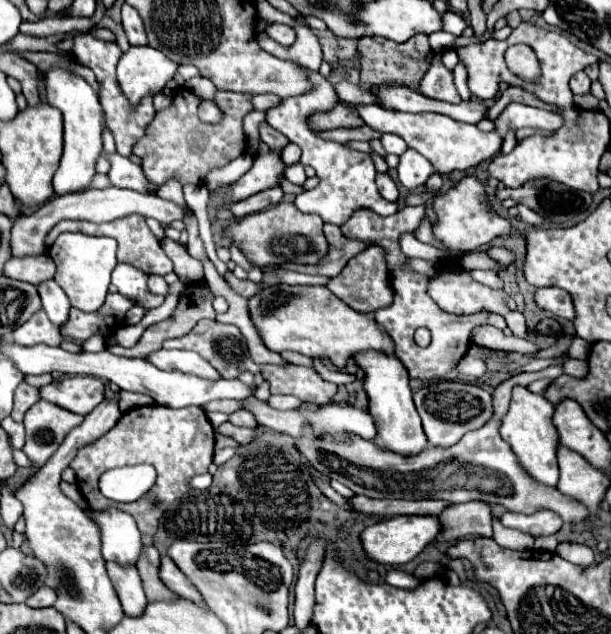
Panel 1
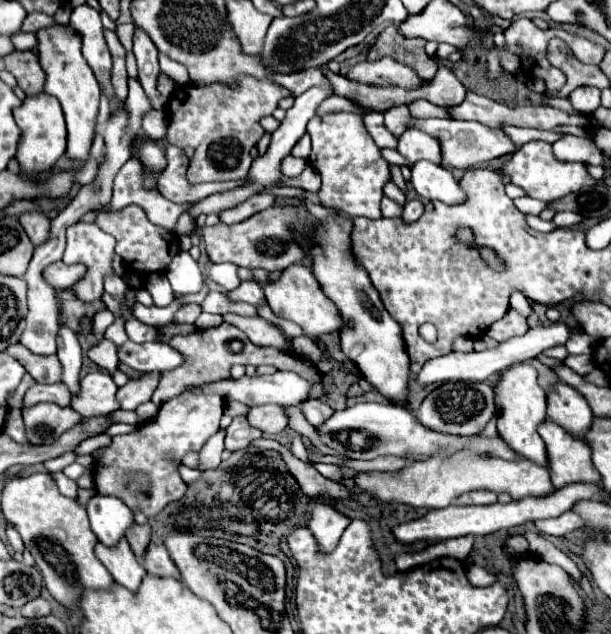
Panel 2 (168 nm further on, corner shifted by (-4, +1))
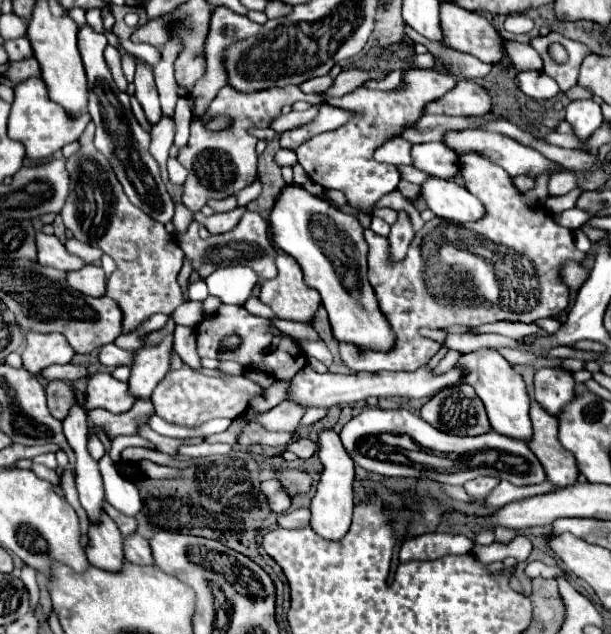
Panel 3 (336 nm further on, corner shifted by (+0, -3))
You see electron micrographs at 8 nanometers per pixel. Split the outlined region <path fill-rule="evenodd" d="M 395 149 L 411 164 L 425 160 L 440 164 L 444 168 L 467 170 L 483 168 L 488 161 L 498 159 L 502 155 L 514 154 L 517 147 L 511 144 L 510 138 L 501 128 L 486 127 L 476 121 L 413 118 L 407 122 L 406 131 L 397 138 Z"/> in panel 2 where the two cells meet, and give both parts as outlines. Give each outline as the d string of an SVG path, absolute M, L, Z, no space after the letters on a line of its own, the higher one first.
M413 118L407 122L407 128L418 129L434 137L439 141L441 148L441 160L439 164L444 168L473 169L483 168L488 161L498 159L502 155L514 154L517 150L515 145L511 144L510 138L505 135L501 128L491 128L469 120L456 120L453 118L431 119L431 118Z
M407 128L402 132L397 138L395 149L411 164L417 163L419 160L439 164L439 160L441 160L439 141L418 129Z

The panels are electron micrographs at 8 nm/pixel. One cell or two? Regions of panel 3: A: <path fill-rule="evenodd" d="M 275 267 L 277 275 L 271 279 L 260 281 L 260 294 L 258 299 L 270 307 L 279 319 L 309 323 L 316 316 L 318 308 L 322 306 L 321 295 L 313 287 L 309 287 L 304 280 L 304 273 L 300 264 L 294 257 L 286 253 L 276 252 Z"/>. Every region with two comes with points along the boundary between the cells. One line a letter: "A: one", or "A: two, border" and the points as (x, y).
A: one

